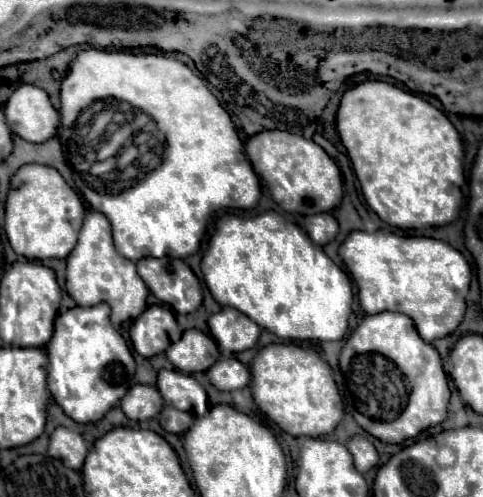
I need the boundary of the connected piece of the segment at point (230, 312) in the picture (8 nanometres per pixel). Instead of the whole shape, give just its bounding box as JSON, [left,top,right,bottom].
[209,307,261,353]

